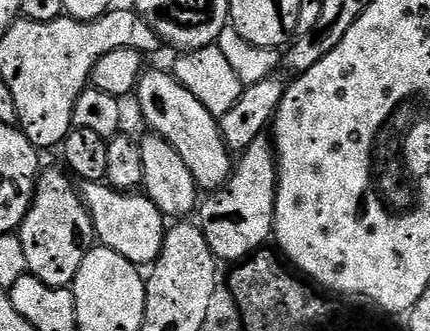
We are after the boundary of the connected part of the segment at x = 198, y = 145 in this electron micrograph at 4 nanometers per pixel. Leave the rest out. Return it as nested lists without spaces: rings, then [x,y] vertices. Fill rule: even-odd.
[[[146,68],[142,72],[141,80],[137,83],[136,97],[137,105],[141,108],[146,123],[153,128],[150,130],[167,143],[171,143],[171,147],[175,147],[175,151],[179,151],[179,156],[183,158],[183,163],[187,163],[187,171],[191,171],[198,190],[216,191],[223,188],[233,173],[235,161],[231,156],[230,149],[225,146],[218,118],[213,117],[211,111],[207,111],[207,107],[203,107],[203,103],[199,103],[199,99],[195,99],[195,95],[191,95],[191,91],[187,91],[187,87],[180,85],[173,78],[172,72],[166,70],[164,73],[161,69]]]

